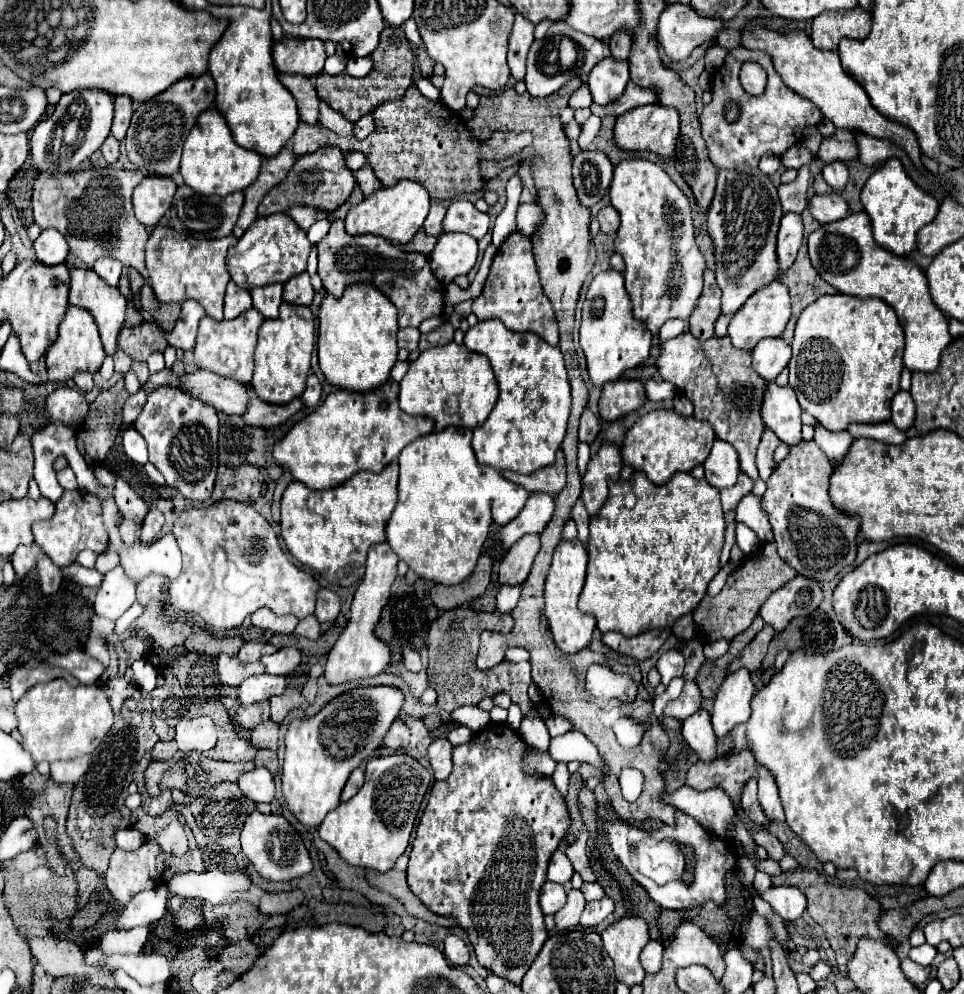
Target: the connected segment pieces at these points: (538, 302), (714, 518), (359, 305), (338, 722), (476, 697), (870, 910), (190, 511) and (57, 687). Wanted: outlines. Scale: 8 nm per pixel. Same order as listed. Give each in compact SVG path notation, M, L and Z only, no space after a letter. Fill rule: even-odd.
M513 232L501 244L501 248L497 250L495 260L491 264L491 272L487 276L483 292L479 298L473 300L473 314L479 318L479 322L497 318L513 332L533 332L533 334L541 336L545 342L557 346L559 330L557 330L557 322L555 322L555 310L541 288L531 248L533 248L531 238L527 238L519 232Z
M635 472L631 480L617 480L617 482L609 484L609 496L607 496L605 504L601 506L601 512L597 512L597 516L591 516L591 522L589 522L589 542L587 542L589 562L587 562L585 586L579 596L579 610L593 614L597 618L597 628L601 632L621 632L625 636L637 636L637 634L651 630L651 628L671 628L677 618L693 612L693 608L699 602L697 596L701 598L705 594L705 590L701 586L707 586L713 580L713 576L719 572L723 534L725 534L725 520L723 520L723 508L719 504L719 490L713 488L707 480L695 480L687 472L679 472L667 484L655 486L647 480L647 476L643 472ZM627 496L633 496L631 506L627 502Z
M353 284L345 288L341 298L325 294L317 320L319 320L319 336L317 336L319 368L331 384L345 390L367 392L389 380L389 372L397 362L397 308L385 294L381 294L381 290L375 284Z
M393 686L353 688L349 694L331 700L317 716L291 722L285 736L281 792L289 812L301 824L317 828L327 812L339 806L339 796L349 774L381 746L401 706L403 692Z
M453 608L447 612L441 612L439 618L431 624L429 636L427 636L427 650L429 650L429 666L427 666L427 680L429 686L437 692L437 706L445 710L455 710L461 706L477 706L485 696L495 696L499 692L505 692L513 698L513 702L521 708L523 716L529 714L533 708L527 696L527 688L531 684L531 666L529 662L513 664L513 662L501 662L499 666L493 666L489 670L479 670L475 666L477 648L479 648L479 636L483 630L489 632L511 632L513 618L501 616L499 612L475 612L471 608Z
M809 868L787 870L787 872L781 872L779 876L773 876L771 880L773 880L775 886L781 886L781 884L799 886L801 892L807 896L809 916L823 926L825 936L831 942L831 948L835 950L837 968L843 976L847 974L847 960L851 958L851 952L855 950L855 946L861 938L875 938L875 940L883 940L887 944L893 944L877 928L877 918L881 914L881 906L865 890L851 888L851 886L835 886L835 884L827 882L827 878L821 876L817 870L809 870Z
M219 500L209 508L185 508L173 524L173 536L183 554L183 568L169 586L169 604L177 610L197 612L205 624L213 624L217 630L241 626L243 620L259 608L269 608L277 616L293 614L299 620L313 614L321 584L287 558L273 526L253 506L235 500Z
M55 678L47 684L33 686L21 698L21 704L17 704L17 720L23 736L23 748L33 756L33 760L53 762L91 754L111 730L113 710L101 686L69 686L63 678Z

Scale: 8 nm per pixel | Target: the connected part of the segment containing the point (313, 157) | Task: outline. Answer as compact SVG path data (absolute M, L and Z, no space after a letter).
M331 146L321 148L313 154L297 158L289 176L279 186L271 188L271 192L261 200L259 216L271 216L277 212L287 212L291 206L311 206L311 208L333 212L349 200L355 184L357 182L355 182L353 172L345 166L343 152L339 152L337 148L331 148Z

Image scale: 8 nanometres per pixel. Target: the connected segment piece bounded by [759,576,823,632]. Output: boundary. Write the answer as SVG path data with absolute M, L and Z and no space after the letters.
M795 576L765 600L759 616L765 620L765 624L773 626L775 632L781 632L791 622L791 618L809 616L815 612L821 600L823 592L819 582Z

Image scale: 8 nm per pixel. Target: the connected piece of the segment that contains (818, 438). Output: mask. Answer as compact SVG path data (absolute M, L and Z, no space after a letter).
M817 426L813 440L827 454L827 458L841 460L845 452L849 452L849 444L853 444L855 438L849 432L831 432L823 426Z

